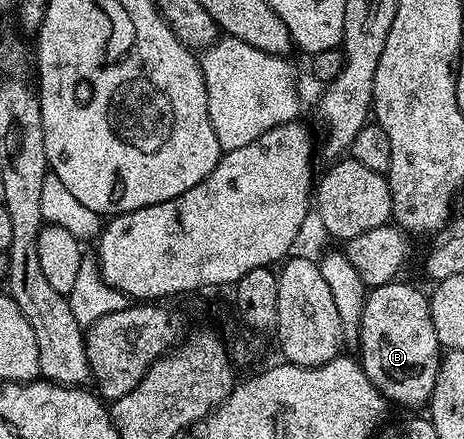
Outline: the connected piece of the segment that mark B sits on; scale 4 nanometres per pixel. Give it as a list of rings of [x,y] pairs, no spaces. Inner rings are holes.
[[[391,282],[367,291],[356,348],[357,351],[362,351],[360,363],[364,374],[391,405],[403,404],[406,408],[418,408],[421,404],[423,407],[430,403],[443,353],[436,338],[436,330],[432,326],[429,295],[425,291],[422,293],[414,284],[398,283]]]

